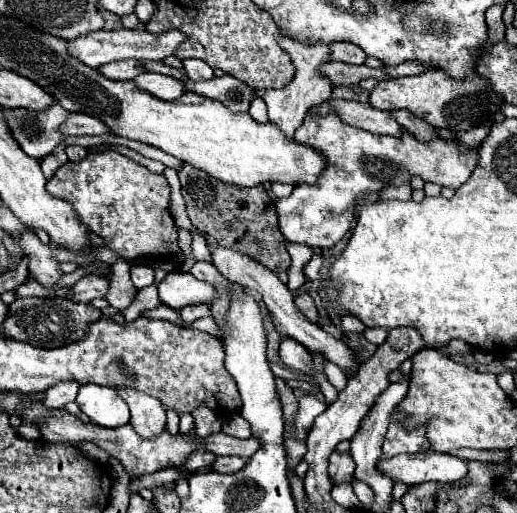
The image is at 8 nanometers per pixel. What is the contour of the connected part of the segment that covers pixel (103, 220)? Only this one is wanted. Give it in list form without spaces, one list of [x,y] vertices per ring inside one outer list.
[[[103,152],[103,154],[89,154],[81,162],[67,162],[63,164],[53,178],[47,180],[47,192],[57,198],[63,198],[73,204],[75,212],[79,214],[81,222],[103,238],[105,246],[117,252],[127,260],[135,260],[141,256],[177,256],[181,248],[177,246],[177,226],[169,210],[169,184],[163,174],[153,174],[145,166],[133,162],[131,158],[119,152]]]

